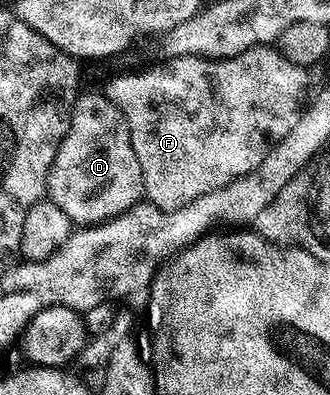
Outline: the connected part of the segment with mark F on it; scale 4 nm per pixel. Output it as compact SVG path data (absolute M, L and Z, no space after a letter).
M246 46L237 52L235 56L224 57L222 59L210 59L204 56L173 56L168 60L162 60L159 64L154 64L151 68L142 68L139 72L122 72L119 76L114 76L104 87L104 94L117 106L120 114L128 122L128 134L132 138L132 150L136 150L136 162L140 162L140 174L142 175L142 190L145 199L151 204L155 204L160 210L171 212L188 207L196 198L204 194L212 194L220 191L224 186L228 186L234 180L241 180L244 176L249 176L257 170L260 162L270 153L274 145L279 144L292 130L296 130L296 124L300 122L304 105L307 103L308 95L306 91L310 88L310 76L305 67L296 62L288 62L284 54L279 52L274 46Z

